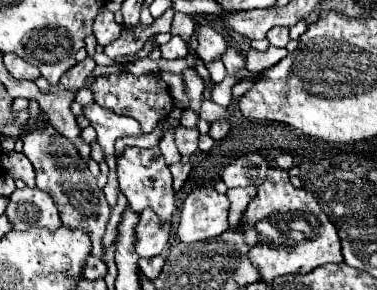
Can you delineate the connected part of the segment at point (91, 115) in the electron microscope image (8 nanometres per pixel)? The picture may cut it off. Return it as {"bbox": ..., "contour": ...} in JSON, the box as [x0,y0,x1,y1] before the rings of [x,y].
{"bbox":[83,104,141,207],"contour":[[[97,104],[83,108],[85,116],[91,120],[91,126],[97,130],[97,142],[105,152],[105,162],[109,167],[109,177],[103,189],[108,204],[113,207],[117,203],[118,181],[116,176],[115,140],[123,136],[139,136],[141,126],[137,120],[119,116],[111,110],[105,110]]]}

